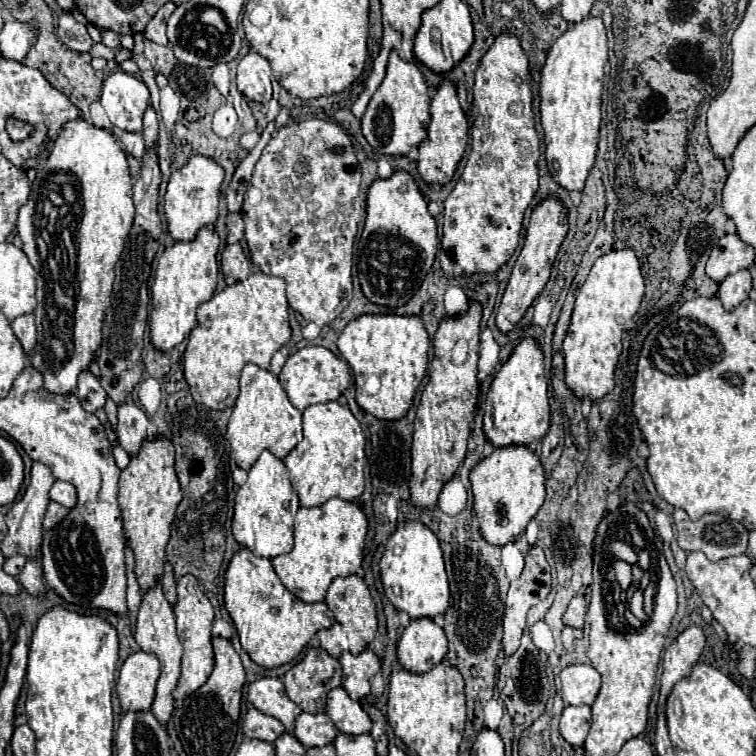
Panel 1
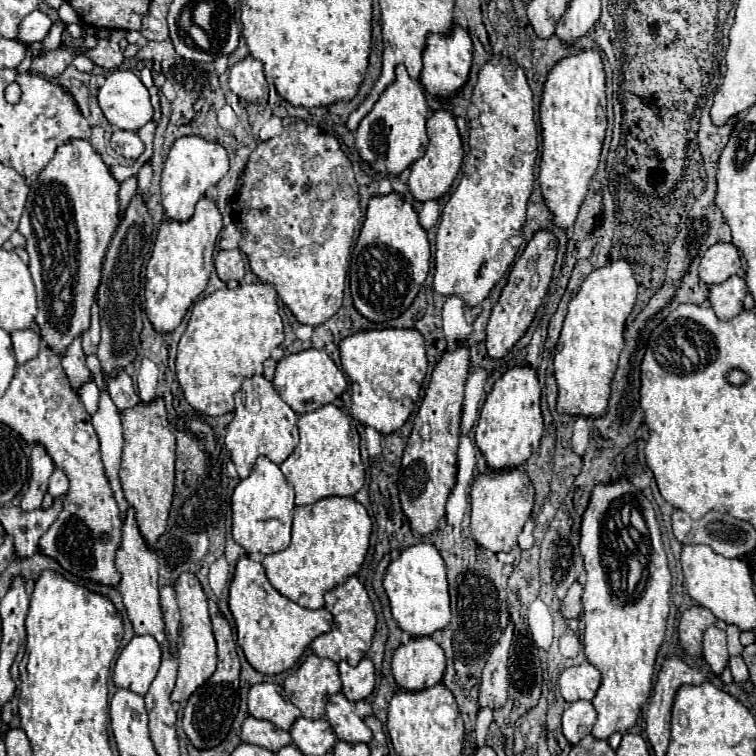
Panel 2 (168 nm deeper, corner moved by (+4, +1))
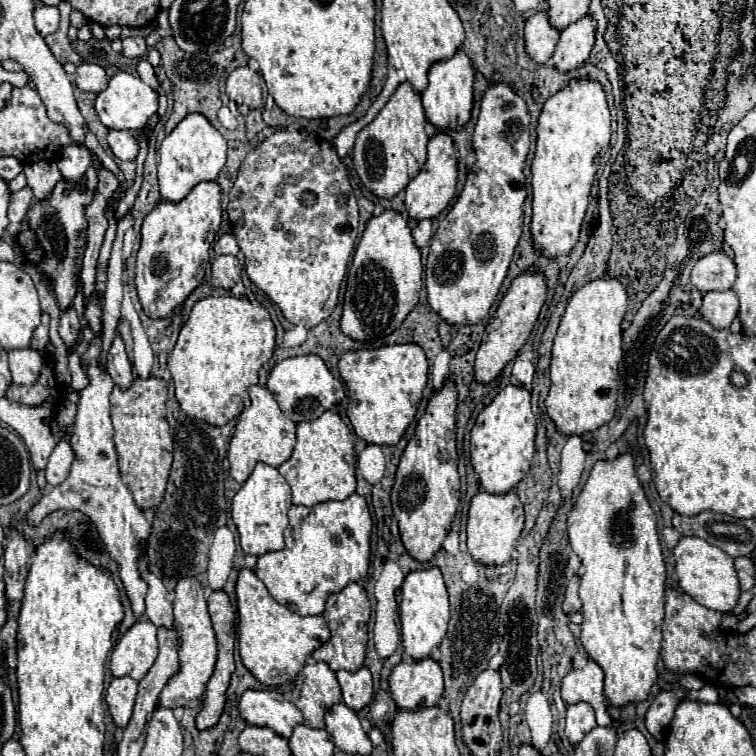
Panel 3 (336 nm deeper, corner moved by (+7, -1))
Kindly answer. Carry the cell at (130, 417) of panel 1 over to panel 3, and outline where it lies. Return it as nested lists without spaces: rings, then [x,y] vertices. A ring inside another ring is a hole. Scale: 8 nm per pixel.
[[[116,332],[116,338],[112,342],[112,348],[108,350],[106,368],[108,368],[108,374],[112,376],[114,384],[118,384],[122,390],[126,390],[132,384],[132,380],[134,380],[132,366],[130,366],[130,360],[126,356],[126,350],[124,350],[122,336],[118,332]]]

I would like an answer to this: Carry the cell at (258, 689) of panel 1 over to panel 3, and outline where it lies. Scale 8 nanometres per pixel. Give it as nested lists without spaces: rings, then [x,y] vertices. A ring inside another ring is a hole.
[[[246,690],[238,710],[246,724],[272,728],[284,738],[290,738],[294,726],[302,724],[302,712],[276,690]]]

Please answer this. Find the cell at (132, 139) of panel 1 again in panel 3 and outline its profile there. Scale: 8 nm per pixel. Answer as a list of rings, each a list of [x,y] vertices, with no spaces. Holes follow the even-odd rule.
[[[110,130],[108,132],[108,146],[112,148],[114,156],[120,160],[134,160],[138,154],[138,142],[132,132],[126,130]]]

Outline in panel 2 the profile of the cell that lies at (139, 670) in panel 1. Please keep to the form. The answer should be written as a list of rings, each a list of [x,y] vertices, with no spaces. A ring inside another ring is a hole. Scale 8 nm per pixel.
[[[149,634],[135,636],[119,654],[113,668],[113,682],[117,688],[125,688],[145,696],[161,664],[161,648]]]

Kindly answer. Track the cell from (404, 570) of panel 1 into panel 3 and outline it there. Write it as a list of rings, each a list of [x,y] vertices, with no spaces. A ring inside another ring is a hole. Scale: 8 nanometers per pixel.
[[[438,568],[410,572],[400,590],[400,624],[402,624],[402,644],[404,652],[412,660],[430,658],[432,648],[440,646],[442,638],[448,630],[450,608],[448,608],[448,592]]]

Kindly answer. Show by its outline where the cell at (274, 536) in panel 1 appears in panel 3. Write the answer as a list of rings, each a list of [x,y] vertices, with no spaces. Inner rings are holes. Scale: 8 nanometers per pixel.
[[[262,462],[256,464],[250,478],[242,484],[242,488],[236,492],[232,500],[232,520],[238,528],[242,550],[254,556],[260,556],[272,550],[282,550],[290,506],[292,506],[290,486],[282,478],[282,474],[268,464],[262,464]]]

